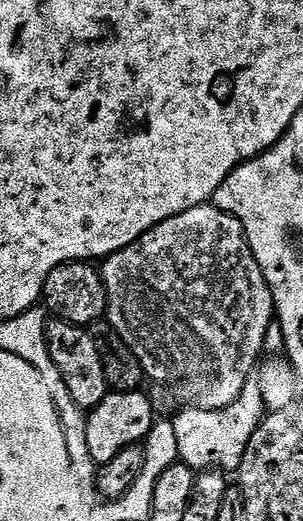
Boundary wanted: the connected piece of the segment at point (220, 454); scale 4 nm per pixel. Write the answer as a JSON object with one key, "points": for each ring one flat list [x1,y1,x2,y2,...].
{"points":[[250,385,243,388,241,395,226,408,181,408,171,418,178,458,195,471,216,467,230,473,237,472,250,437,255,433,261,418,257,391]]}

